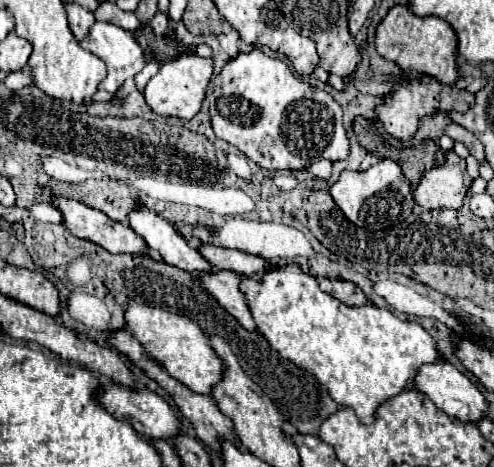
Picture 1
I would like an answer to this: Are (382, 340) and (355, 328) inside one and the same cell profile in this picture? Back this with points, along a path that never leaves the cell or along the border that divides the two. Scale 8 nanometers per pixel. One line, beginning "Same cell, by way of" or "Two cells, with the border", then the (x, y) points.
Same cell, by way of (369, 330)

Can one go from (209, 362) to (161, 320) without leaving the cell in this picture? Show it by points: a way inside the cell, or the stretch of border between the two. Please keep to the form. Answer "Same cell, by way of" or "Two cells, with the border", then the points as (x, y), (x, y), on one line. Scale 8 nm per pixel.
Same cell, by way of (190, 333)

